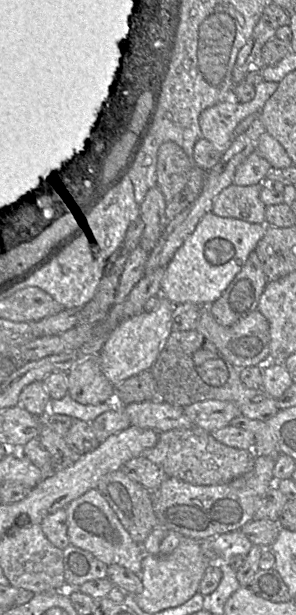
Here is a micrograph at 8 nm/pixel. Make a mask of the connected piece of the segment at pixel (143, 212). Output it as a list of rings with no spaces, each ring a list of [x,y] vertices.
[[[157,186],[148,191],[140,205],[140,217],[145,225],[140,246],[147,252],[155,247],[168,222],[166,206],[167,202]]]

